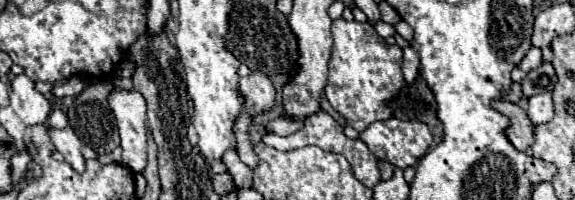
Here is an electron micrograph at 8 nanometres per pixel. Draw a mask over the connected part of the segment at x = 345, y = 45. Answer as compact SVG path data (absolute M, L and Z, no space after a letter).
M344 18L332 22L332 38L334 46L326 84L326 98L332 108L358 132L376 120L390 118L392 110L386 102L396 96L392 90L400 90L404 86L404 76L400 70L402 48L396 44L388 46L368 22L348 22Z

